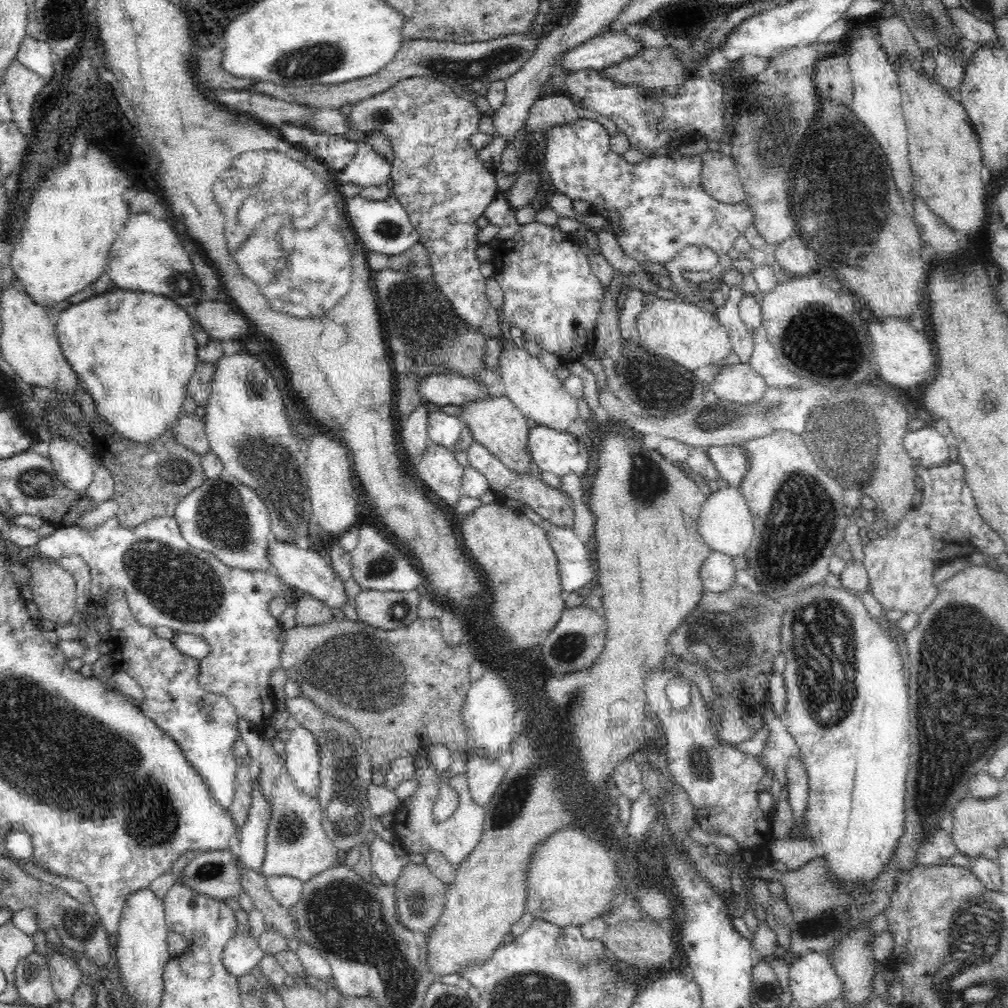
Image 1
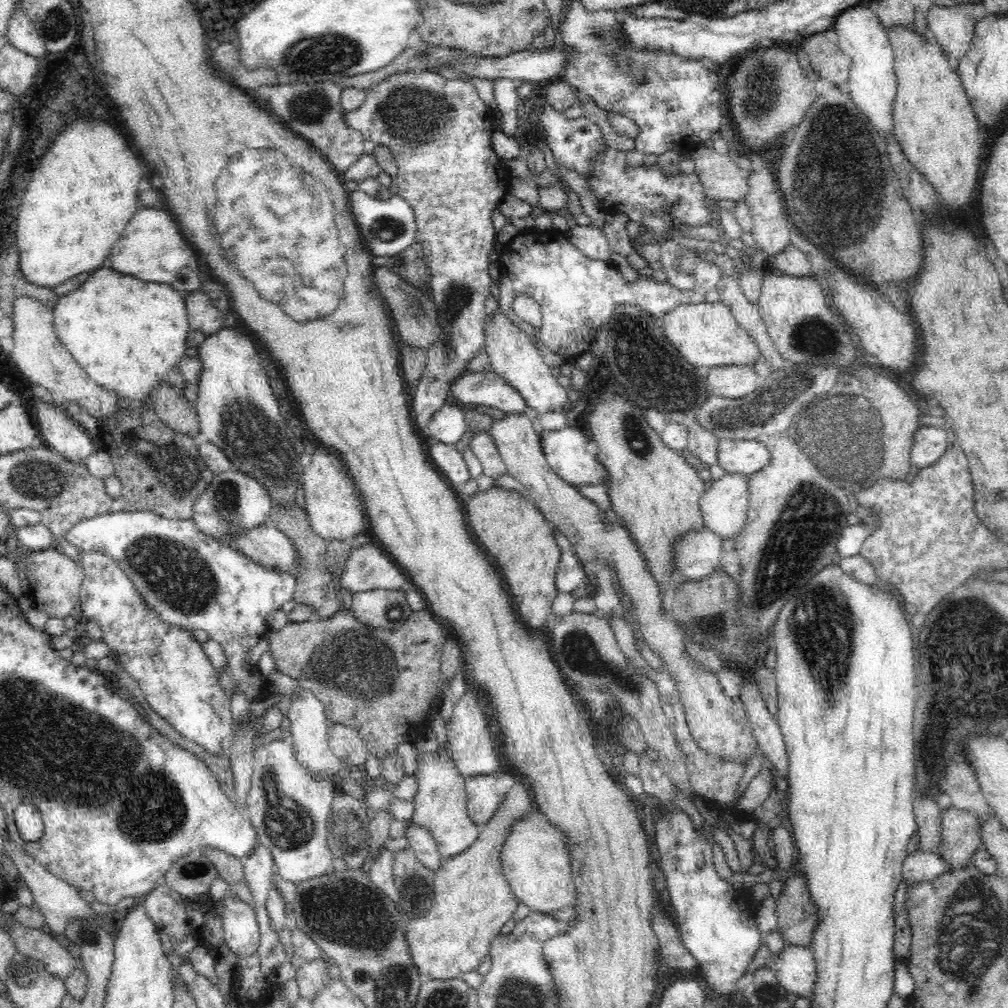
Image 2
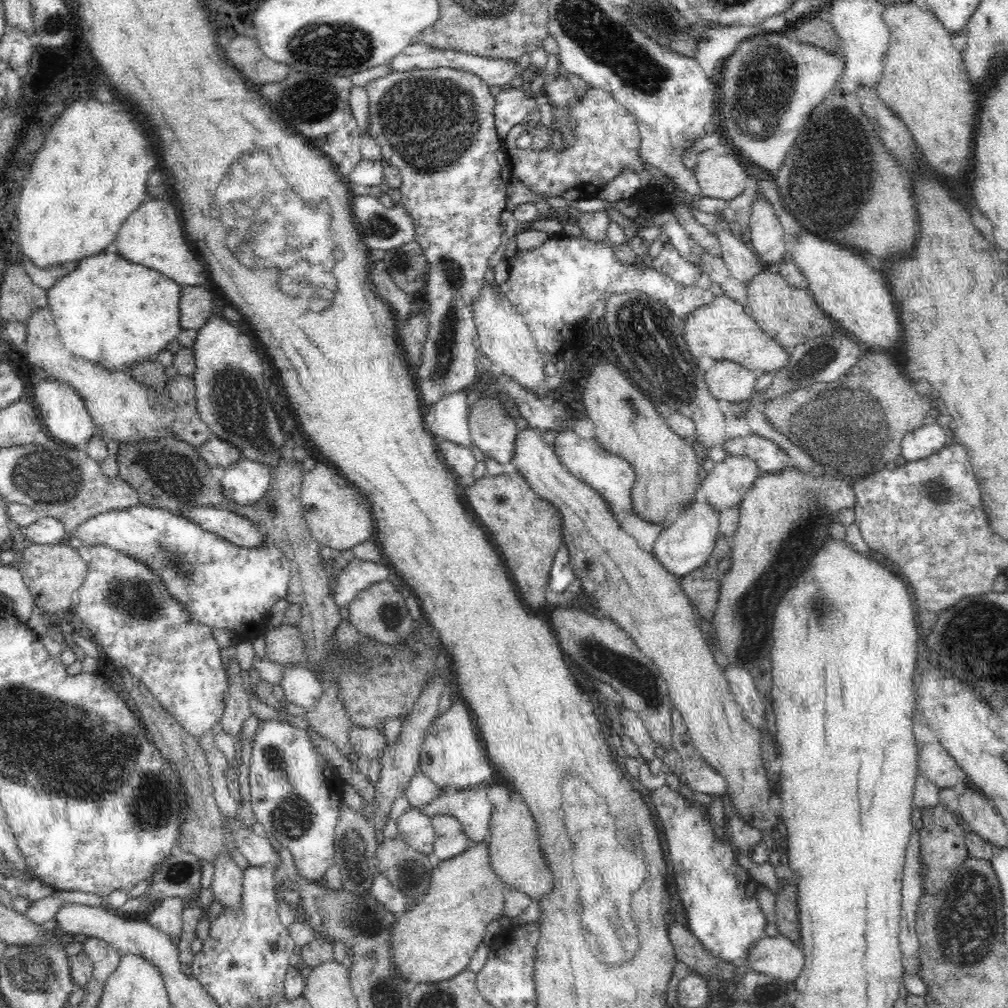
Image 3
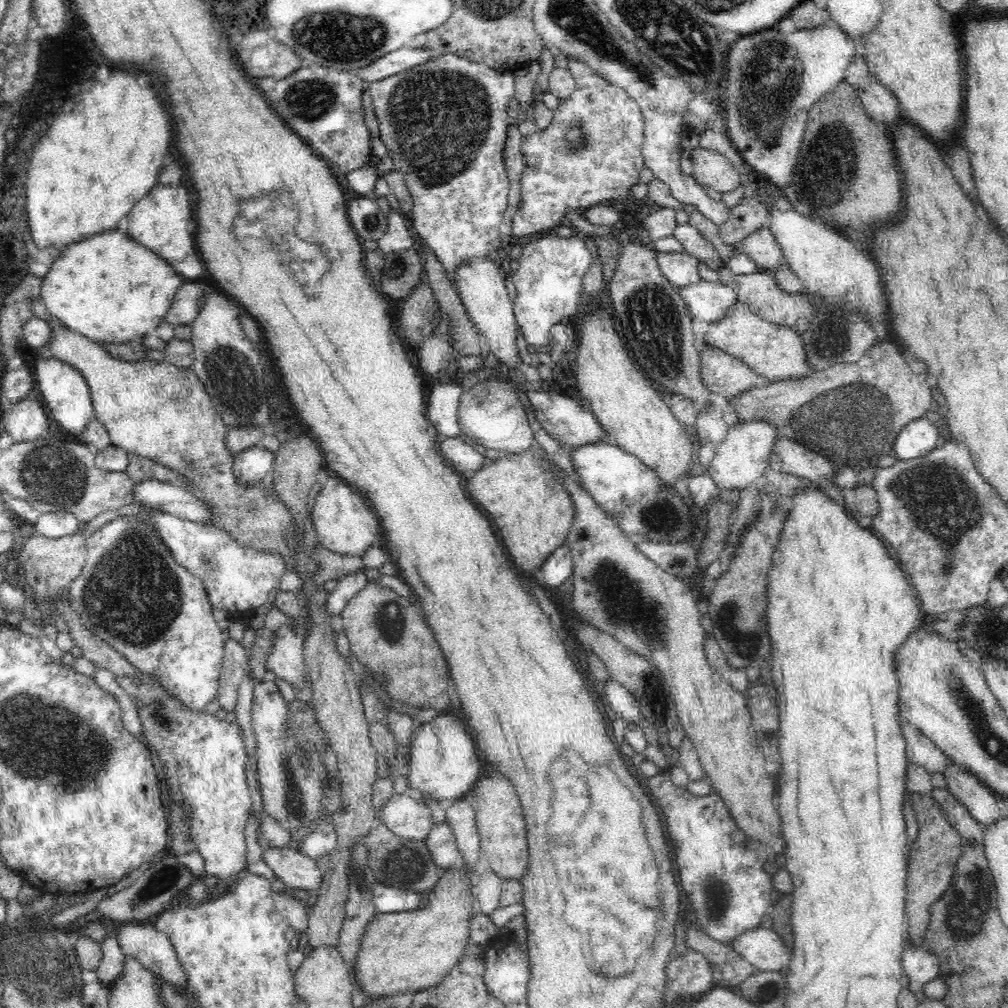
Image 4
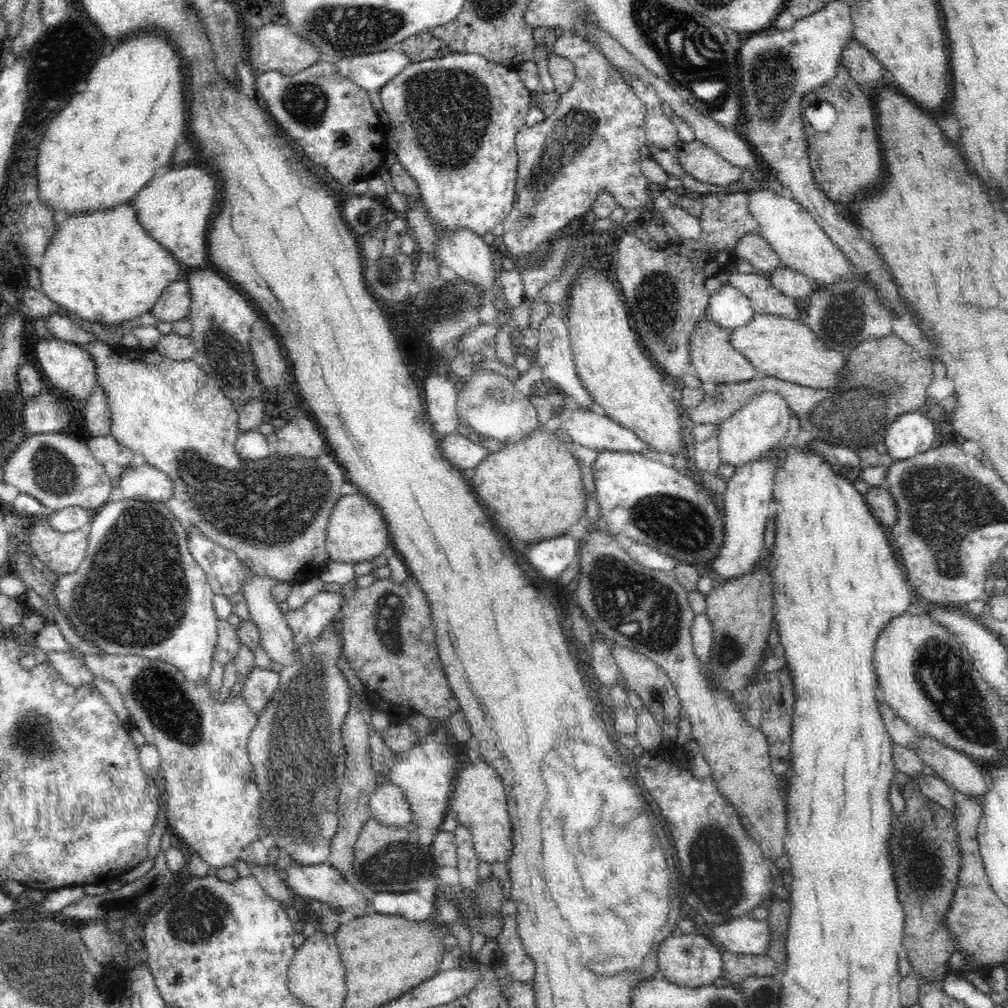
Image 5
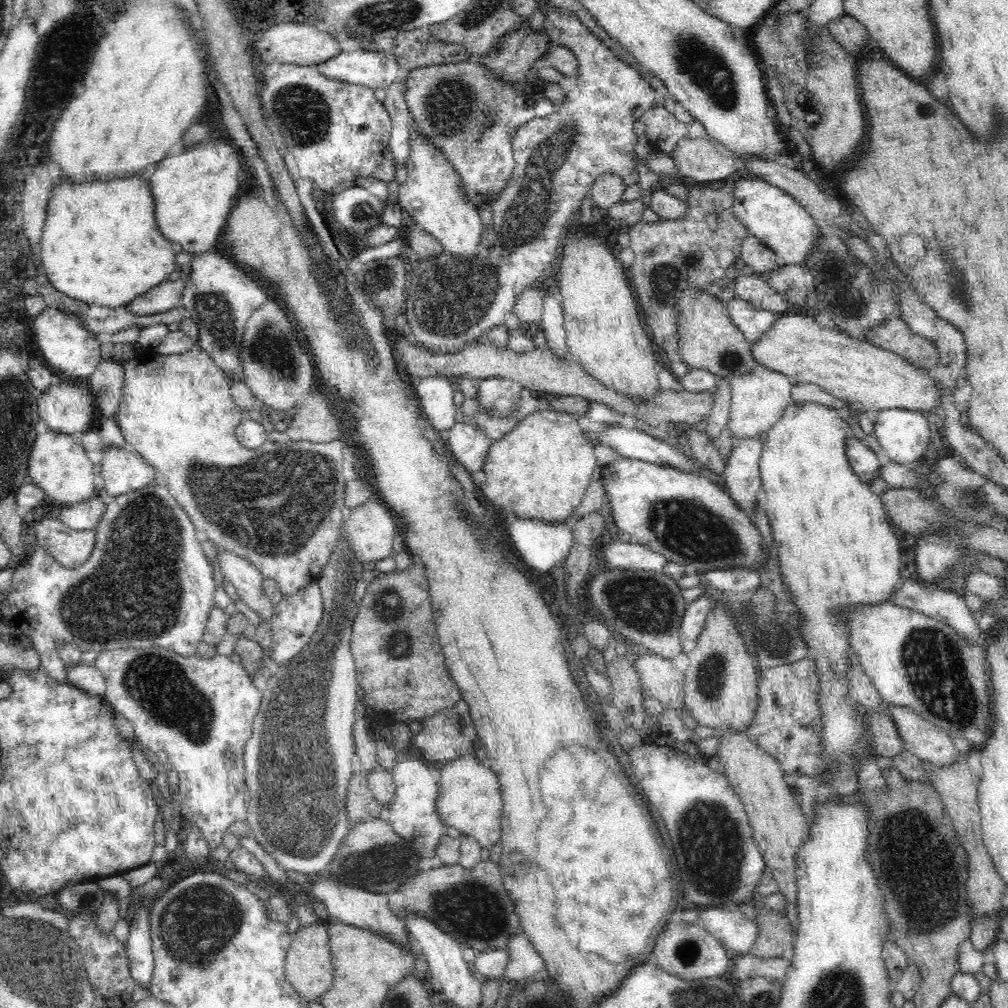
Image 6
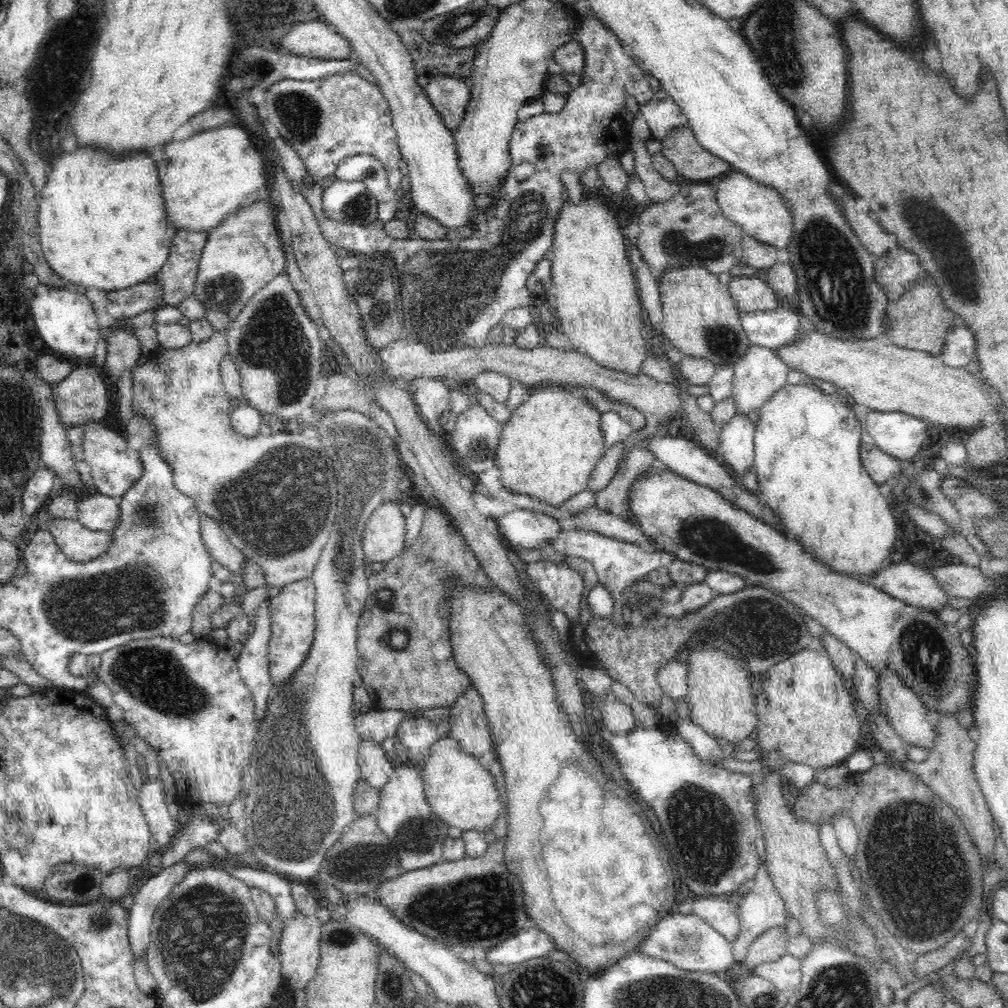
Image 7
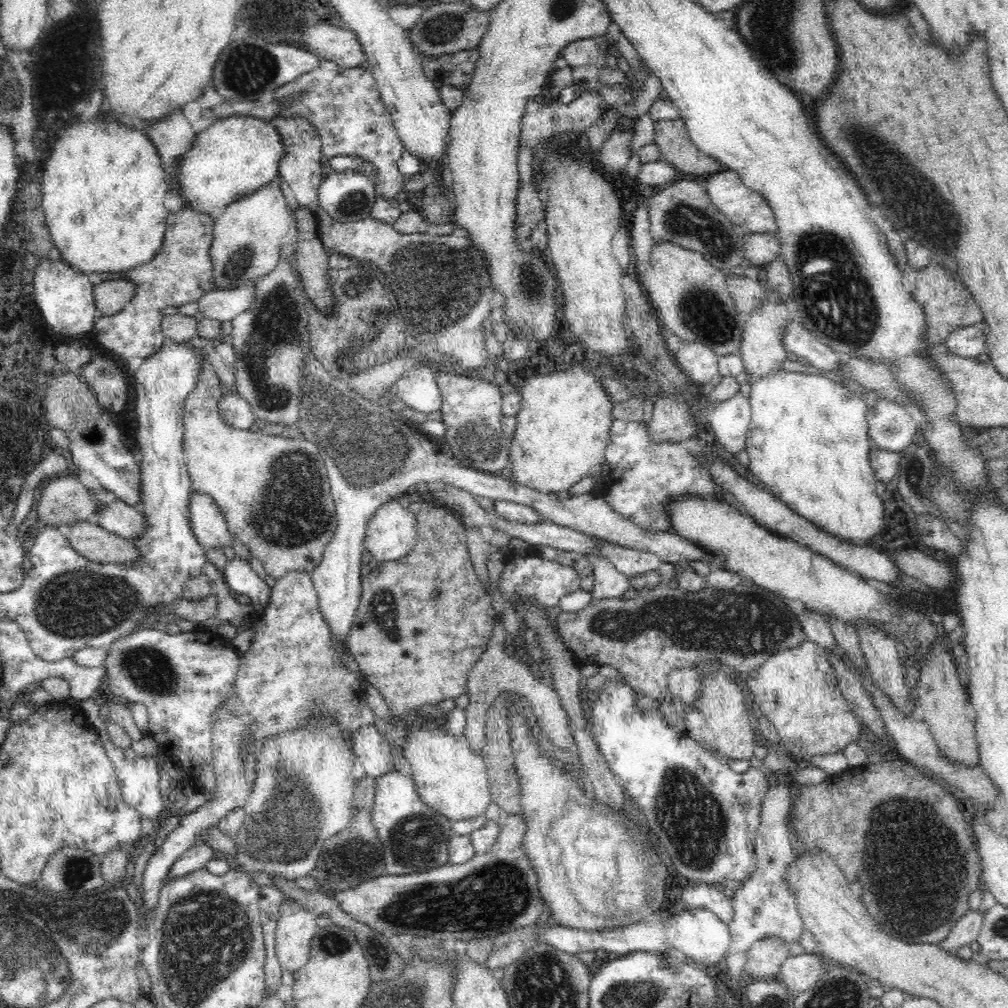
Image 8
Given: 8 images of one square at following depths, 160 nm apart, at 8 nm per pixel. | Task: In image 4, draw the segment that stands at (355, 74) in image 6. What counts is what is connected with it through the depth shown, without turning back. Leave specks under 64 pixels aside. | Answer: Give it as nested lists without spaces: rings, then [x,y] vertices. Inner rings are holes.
[[[403,47],[378,58],[378,60],[374,60],[368,66],[362,66],[354,74],[358,75],[363,82],[369,84],[370,82],[384,80],[384,78],[432,59],[434,59],[434,56],[430,56],[430,50],[426,50],[426,48]]]

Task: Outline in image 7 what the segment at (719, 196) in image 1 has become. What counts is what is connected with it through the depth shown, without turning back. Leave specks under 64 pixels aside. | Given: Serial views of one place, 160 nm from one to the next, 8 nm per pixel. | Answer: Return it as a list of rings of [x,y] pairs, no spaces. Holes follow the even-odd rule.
[[[676,126],[662,138],[661,154],[670,160],[680,176],[701,182],[731,171],[726,161],[708,153],[697,143],[692,129]]]

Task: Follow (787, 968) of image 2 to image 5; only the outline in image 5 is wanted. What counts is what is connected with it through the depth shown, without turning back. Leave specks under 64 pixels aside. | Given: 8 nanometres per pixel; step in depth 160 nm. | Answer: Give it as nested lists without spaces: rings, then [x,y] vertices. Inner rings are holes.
[[[751,915],[734,916],[728,922],[707,929],[711,939],[724,949],[741,955],[766,955],[770,946],[770,927]]]

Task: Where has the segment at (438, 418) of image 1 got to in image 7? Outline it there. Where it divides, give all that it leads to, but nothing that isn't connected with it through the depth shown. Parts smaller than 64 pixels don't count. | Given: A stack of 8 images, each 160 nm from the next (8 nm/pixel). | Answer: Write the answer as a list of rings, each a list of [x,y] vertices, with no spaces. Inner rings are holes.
[[[418,377],[405,386],[413,393],[417,412],[425,423],[434,423],[449,408],[450,390],[443,380]]]

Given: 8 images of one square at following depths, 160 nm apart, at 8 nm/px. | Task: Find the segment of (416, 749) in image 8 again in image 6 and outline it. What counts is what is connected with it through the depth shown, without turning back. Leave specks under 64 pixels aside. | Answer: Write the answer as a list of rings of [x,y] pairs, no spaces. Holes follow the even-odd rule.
[[[473,755],[441,762],[437,766],[440,778],[440,796],[436,796],[436,810],[443,824],[457,828],[462,835],[475,838],[482,848],[492,848],[501,840],[503,798],[496,774]]]

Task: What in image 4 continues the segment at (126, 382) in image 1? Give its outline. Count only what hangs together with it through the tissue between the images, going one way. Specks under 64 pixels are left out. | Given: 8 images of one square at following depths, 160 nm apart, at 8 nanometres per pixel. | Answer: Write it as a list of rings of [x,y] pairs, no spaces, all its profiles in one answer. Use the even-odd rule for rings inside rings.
[[[123,223],[119,227],[102,231],[104,234],[100,234],[100,231],[93,233],[96,236],[86,235],[80,239],[76,239],[73,242],[68,243],[68,248],[64,248],[62,256],[57,256],[53,260],[52,266],[45,273],[44,278],[41,280],[41,294],[40,298],[44,300],[48,312],[58,319],[63,325],[73,330],[75,333],[81,334],[90,340],[94,340],[97,344],[124,344],[124,342],[142,341],[144,336],[148,334],[156,334],[156,328],[165,322],[164,314],[168,310],[169,304],[173,302],[173,296],[176,295],[177,287],[182,286],[182,277],[172,268],[172,265],[168,262],[164,262],[164,259],[160,258],[152,250],[148,250],[142,243],[136,242],[134,238],[131,238],[130,234],[127,234],[125,224]]]

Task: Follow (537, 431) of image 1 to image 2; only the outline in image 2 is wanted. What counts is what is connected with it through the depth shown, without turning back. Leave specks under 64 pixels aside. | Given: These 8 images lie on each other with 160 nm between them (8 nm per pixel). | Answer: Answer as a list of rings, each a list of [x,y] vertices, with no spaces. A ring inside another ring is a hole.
[[[584,418],[582,424],[574,424],[575,427],[566,427],[562,430],[545,430],[541,432],[543,453],[551,469],[566,483],[578,486],[596,486],[611,484],[610,471],[603,466],[596,457],[586,450],[586,439],[582,432],[588,434],[588,418]]]

